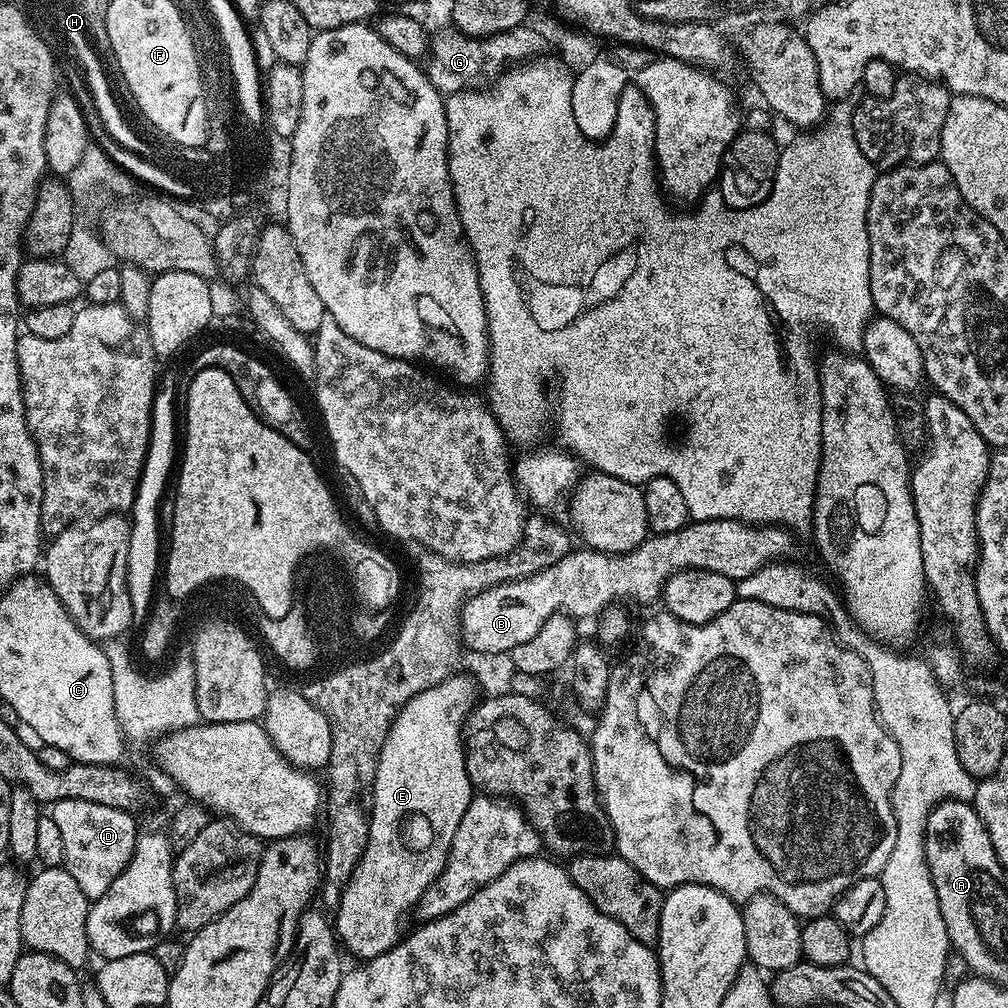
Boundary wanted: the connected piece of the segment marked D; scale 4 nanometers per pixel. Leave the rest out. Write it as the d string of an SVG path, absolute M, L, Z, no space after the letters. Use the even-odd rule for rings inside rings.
M63 800L51 805L50 814L54 818L54 823L58 825L58 831L62 834L62 847L66 849L66 858L63 867L78 882L82 894L88 896L89 901L102 898L106 890L110 890L110 882L126 870L126 866L132 861L138 827L136 828L136 816L131 812L123 812L114 806L102 806L98 802L82 802L81 800Z

